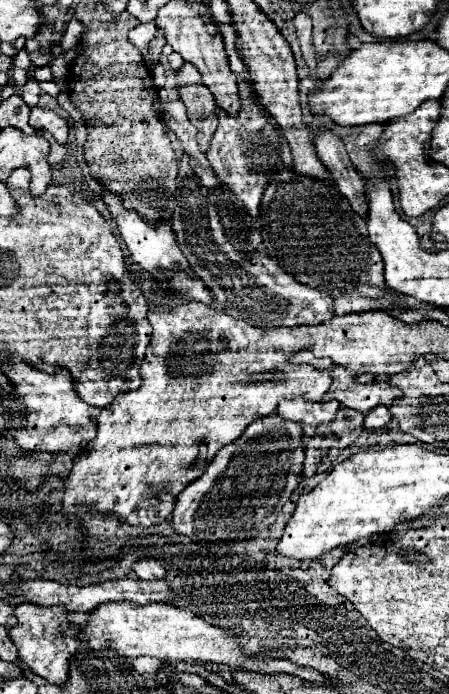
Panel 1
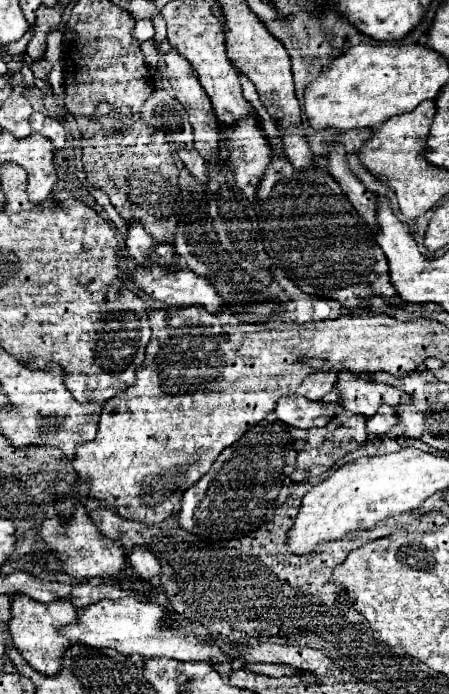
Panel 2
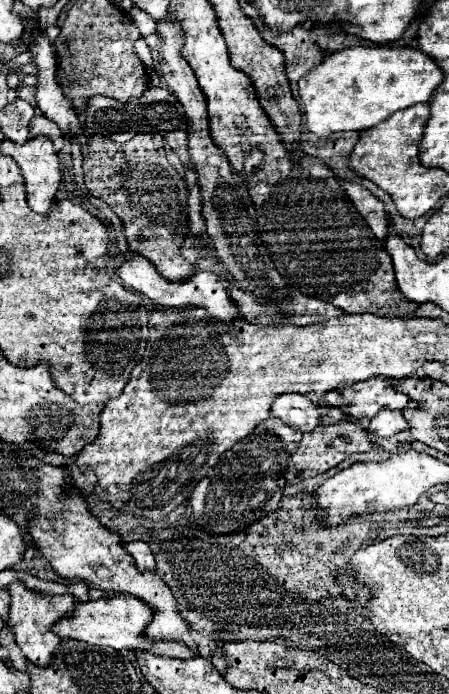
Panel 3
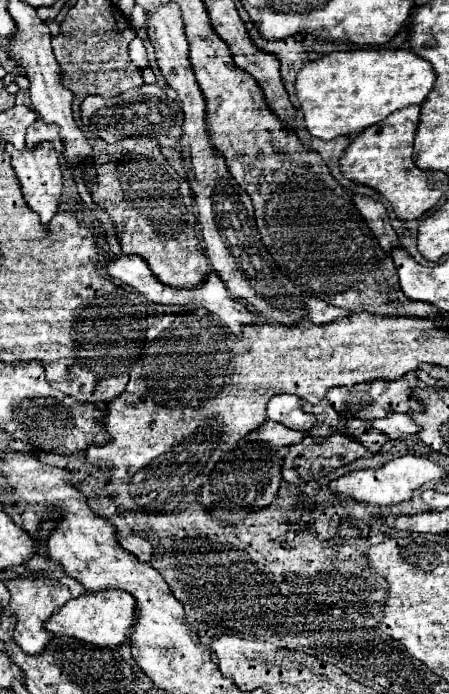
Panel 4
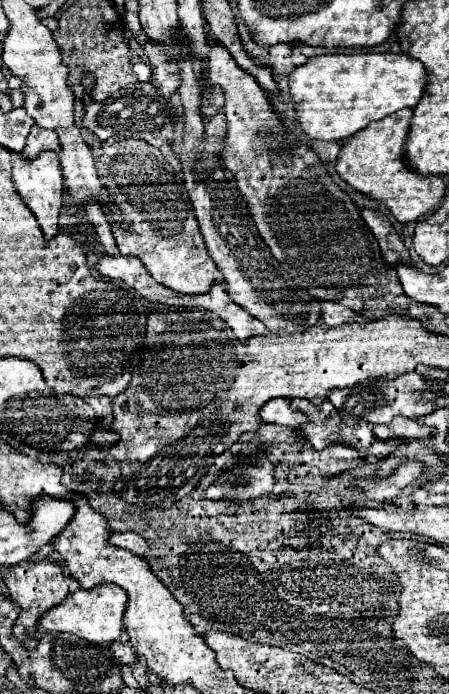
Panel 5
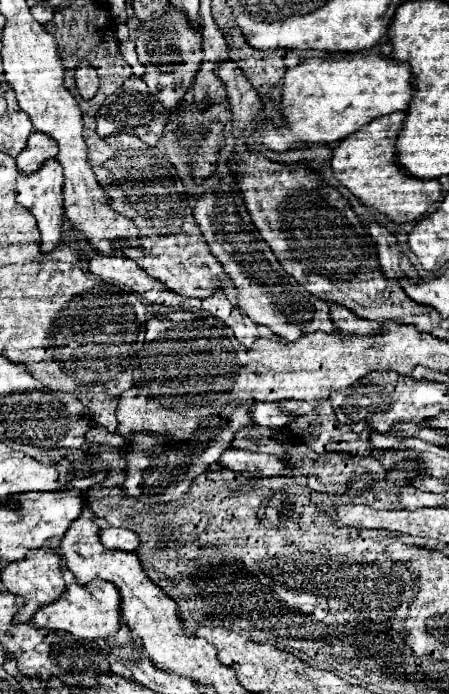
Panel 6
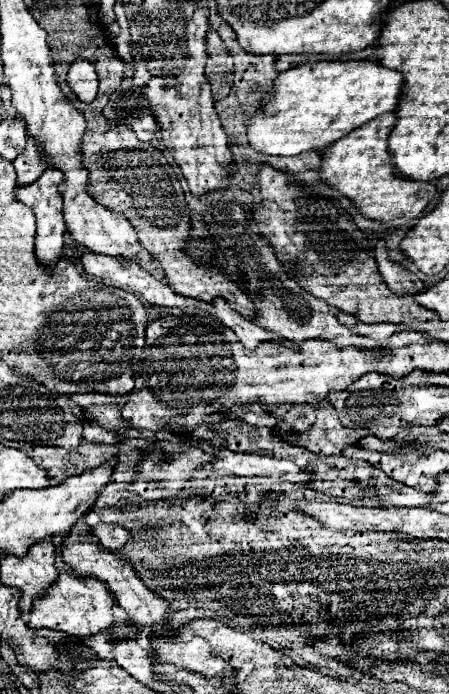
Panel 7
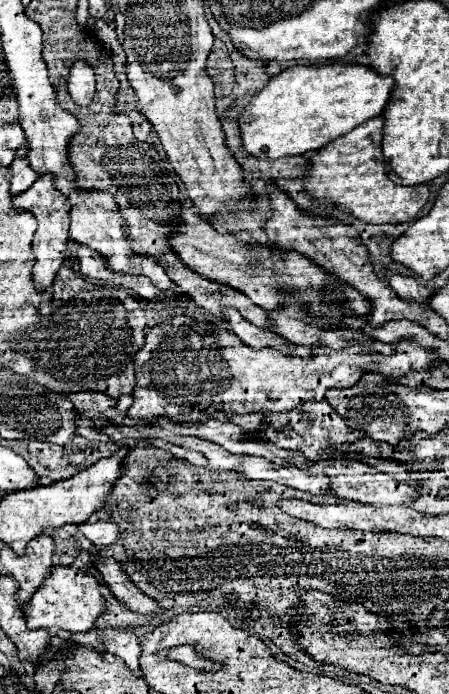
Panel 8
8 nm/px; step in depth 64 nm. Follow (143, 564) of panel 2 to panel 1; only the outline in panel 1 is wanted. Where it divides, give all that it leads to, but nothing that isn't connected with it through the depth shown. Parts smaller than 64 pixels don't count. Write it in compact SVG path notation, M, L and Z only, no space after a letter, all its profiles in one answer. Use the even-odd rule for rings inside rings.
M140 558L134 562L134 572L140 580L162 580L166 576L164 568L154 558Z

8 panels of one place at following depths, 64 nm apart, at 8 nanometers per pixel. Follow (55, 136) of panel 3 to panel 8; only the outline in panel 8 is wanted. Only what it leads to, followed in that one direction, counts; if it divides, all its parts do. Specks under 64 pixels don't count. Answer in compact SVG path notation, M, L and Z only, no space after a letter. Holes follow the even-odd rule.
M20 146L16 152L16 158L10 164L10 172L12 172L12 180L10 180L10 194L22 194L24 190L30 188L30 184L38 178L38 174L30 168L28 160L26 160L26 146Z

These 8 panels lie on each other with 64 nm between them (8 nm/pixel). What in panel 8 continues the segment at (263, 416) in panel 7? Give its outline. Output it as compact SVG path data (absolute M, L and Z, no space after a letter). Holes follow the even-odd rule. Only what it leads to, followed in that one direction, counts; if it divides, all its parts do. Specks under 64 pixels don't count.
M254 412L254 414L230 414L228 422L234 422L236 426L240 426L244 432L256 432L262 428L262 414Z

